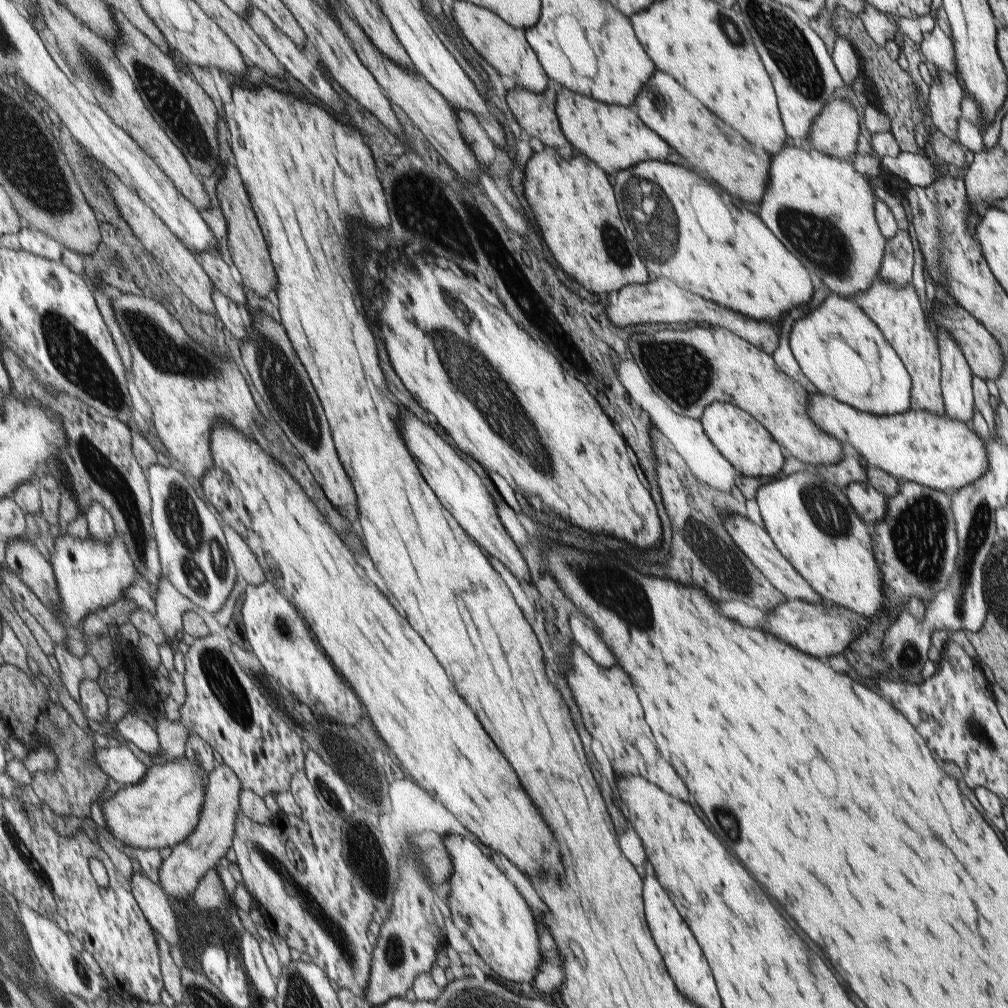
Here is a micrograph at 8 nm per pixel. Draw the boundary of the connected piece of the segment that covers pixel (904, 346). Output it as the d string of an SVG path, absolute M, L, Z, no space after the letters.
M875 280L872 286L854 297L866 316L882 331L884 338L896 351L911 378L911 408L928 411L941 417L946 411L943 390L940 390L940 359L936 336L932 334L920 300L912 285L894 287L889 283Z

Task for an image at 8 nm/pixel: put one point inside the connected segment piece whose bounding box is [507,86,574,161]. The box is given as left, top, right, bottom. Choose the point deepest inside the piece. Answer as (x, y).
(534, 112)

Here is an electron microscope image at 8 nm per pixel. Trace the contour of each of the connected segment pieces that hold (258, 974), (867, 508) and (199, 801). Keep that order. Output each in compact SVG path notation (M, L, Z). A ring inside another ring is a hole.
M244 932L241 937L241 952L245 960L247 972L260 996L278 998L278 982L270 970L263 953L261 938Z
M850 483L846 490L851 507L868 524L875 524L886 516L886 498L870 484Z
M185 758L185 762L177 762L177 760L173 763L167 765L150 765L149 773L147 777L141 782L138 783L136 786L132 785L129 787L122 788L112 799L109 801L103 802L103 812L104 817L107 824L108 831L118 840L121 840L123 844L128 846L132 846L133 850L135 848L144 848L146 850L150 850L150 848L155 848L156 850L162 850L162 848L174 848L178 847L179 844L182 844L185 840L190 838L190 835L198 828L201 814L204 808L204 805L207 803L207 790L208 786L204 788L204 784L202 784L202 780L204 780L204 769L198 768L196 764L192 764L192 762L188 762Z

